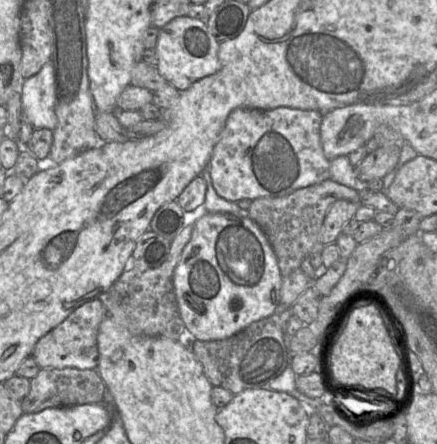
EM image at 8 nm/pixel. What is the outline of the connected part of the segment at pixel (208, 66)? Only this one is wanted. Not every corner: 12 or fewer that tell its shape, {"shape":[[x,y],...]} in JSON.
{"shape":[[205,20],[159,29],[157,69],[178,91],[221,69]]}

